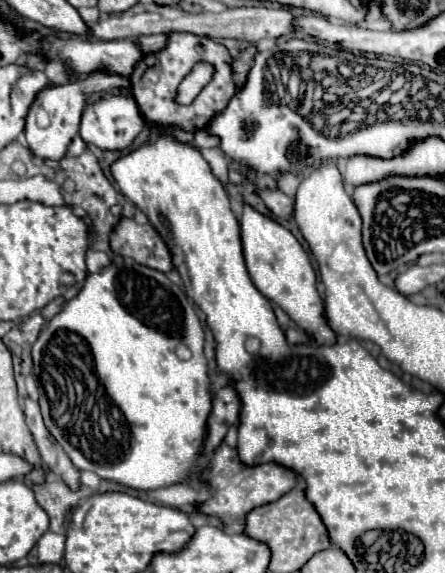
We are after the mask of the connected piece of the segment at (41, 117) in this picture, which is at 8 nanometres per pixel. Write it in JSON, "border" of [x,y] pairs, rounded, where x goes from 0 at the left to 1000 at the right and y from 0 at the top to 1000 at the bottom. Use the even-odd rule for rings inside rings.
{"border":[[[216,124],[198,134],[157,131],[157,141],[148,148],[112,148],[99,159],[90,159],[58,208],[58,243],[63,243],[63,257],[72,271],[90,277],[135,281],[148,271],[157,246],[175,236],[180,201],[198,173],[216,162],[252,159],[261,152],[288,152],[288,138],[270,131],[243,131],[234,124]]]}

